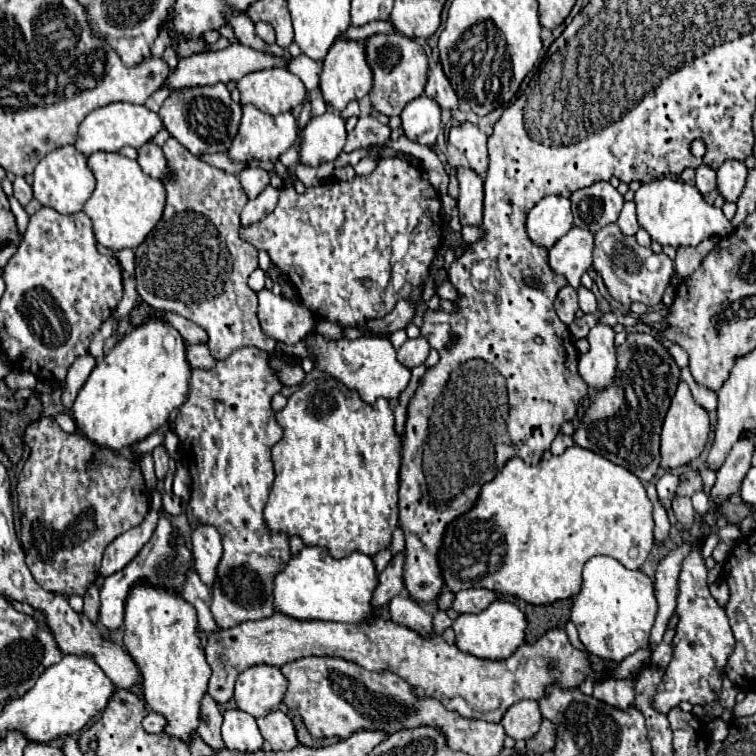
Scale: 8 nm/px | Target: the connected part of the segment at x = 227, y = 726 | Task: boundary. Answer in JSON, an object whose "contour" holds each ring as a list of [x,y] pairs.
{"contour":[[[229,709],[223,715],[223,743],[227,749],[235,751],[259,751],[265,743],[265,739],[259,733],[259,727],[255,719],[241,711],[241,709]]]}

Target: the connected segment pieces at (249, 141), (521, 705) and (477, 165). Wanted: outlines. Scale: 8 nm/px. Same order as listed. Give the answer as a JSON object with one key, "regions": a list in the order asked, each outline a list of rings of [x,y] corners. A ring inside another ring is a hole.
{"regions":[[[[243,105],[243,119],[239,125],[239,133],[233,139],[231,149],[227,155],[235,161],[249,161],[249,159],[261,159],[261,161],[277,161],[279,155],[283,155],[289,147],[293,147],[297,141],[297,119],[291,111],[279,113],[279,115],[267,115],[259,111],[253,105]]],[[[519,701],[509,711],[503,715],[501,725],[505,727],[505,733],[513,737],[515,741],[519,739],[531,739],[543,721],[541,709],[537,701]]],[[[465,121],[461,125],[451,127],[449,143],[455,145],[459,151],[463,151],[469,167],[473,167],[481,177],[487,175],[487,165],[489,165],[487,135],[477,125]]]]}

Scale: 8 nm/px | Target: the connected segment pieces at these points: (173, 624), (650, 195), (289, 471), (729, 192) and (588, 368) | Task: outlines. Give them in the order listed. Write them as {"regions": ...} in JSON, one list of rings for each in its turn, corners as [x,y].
{"regions":[[[[135,583],[125,601],[125,649],[141,671],[143,699],[147,707],[161,713],[169,727],[165,733],[189,741],[199,723],[199,701],[207,693],[211,669],[201,649],[197,611],[181,593],[151,583]]],[[[655,179],[643,183],[641,189],[635,193],[635,205],[639,225],[651,235],[651,239],[661,245],[671,245],[675,249],[685,245],[695,247],[703,239],[709,239],[713,235],[729,235],[733,231],[723,211],[707,203],[693,183],[685,183],[681,179]]],[[[321,379],[305,383],[301,389],[297,389],[283,411],[277,413],[277,423],[283,429],[283,439],[273,447],[273,463],[275,463],[275,483],[269,493],[269,501],[265,505],[265,521],[271,531],[285,531],[289,535],[299,535],[305,545],[323,545],[329,549],[329,553],[335,559],[341,559],[345,555],[351,555],[353,551],[365,553],[373,557],[375,553],[391,547],[393,531],[397,529],[397,489],[399,489],[399,465],[401,465],[401,445],[403,439],[395,431],[395,415],[391,409],[391,403],[387,399],[377,399],[375,405],[367,405],[355,389],[347,389],[337,379]]],[[[729,159],[717,169],[717,187],[719,193],[725,197],[725,201],[737,201],[737,197],[743,191],[747,177],[747,167],[743,161]]],[[[597,323],[589,331],[587,341],[591,343],[591,349],[579,357],[579,375],[583,381],[595,389],[605,389],[615,377],[615,331],[611,325]]]]}

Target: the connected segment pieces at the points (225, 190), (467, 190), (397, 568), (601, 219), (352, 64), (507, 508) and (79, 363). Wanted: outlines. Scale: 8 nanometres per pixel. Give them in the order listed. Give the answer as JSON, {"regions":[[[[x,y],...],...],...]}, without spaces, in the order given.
{"regions":[[[[169,137],[161,147],[167,159],[167,205],[161,221],[135,251],[135,279],[141,301],[157,311],[175,311],[185,319],[201,325],[207,335],[215,359],[227,359],[239,347],[259,347],[269,355],[277,353],[277,341],[267,337],[257,319],[257,293],[249,289],[247,279],[257,269],[257,249],[239,239],[239,215],[247,203],[247,195],[235,175],[229,175],[195,155],[189,155],[177,139]]],[[[457,167],[461,225],[479,225],[483,217],[483,179],[469,167]]],[[[399,553],[397,557],[391,559],[391,563],[387,565],[387,569],[381,573],[379,585],[373,593],[371,605],[375,609],[385,607],[395,595],[405,595],[405,587],[403,587],[403,553]]],[[[601,181],[593,187],[575,191],[571,195],[571,201],[575,225],[589,227],[593,233],[609,223],[615,223],[621,207],[625,205],[623,195],[609,181]]],[[[339,37],[323,61],[319,89],[323,93],[325,103],[335,111],[343,111],[349,101],[363,99],[371,91],[371,85],[373,85],[373,77],[369,65],[365,63],[365,45],[361,41],[345,41],[343,37]]],[[[573,445],[563,455],[553,455],[537,465],[527,465],[517,457],[509,459],[497,477],[485,483],[477,507],[447,527],[439,565],[445,585],[453,593],[485,587],[519,597],[531,605],[551,605],[581,591],[581,569],[595,555],[607,555],[627,569],[639,569],[653,549],[653,525],[653,501],[647,497],[643,483],[625,467]]],[[[93,355],[77,357],[75,363],[71,365],[71,369],[69,369],[69,373],[67,373],[65,393],[61,395],[61,401],[63,401],[63,405],[65,405],[67,409],[73,407],[75,397],[77,397],[77,393],[81,391],[81,387],[83,387],[83,383],[87,381],[89,373],[93,371],[93,367],[95,367],[95,357],[93,357]]]]}

